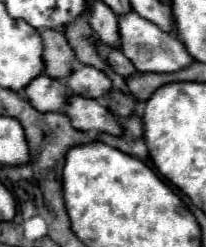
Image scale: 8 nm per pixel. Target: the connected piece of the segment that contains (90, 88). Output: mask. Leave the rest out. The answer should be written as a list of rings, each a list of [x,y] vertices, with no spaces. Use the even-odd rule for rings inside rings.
[[[91,66],[73,68],[73,72],[65,80],[65,86],[69,92],[85,98],[101,98],[113,88],[111,80],[103,72]]]

